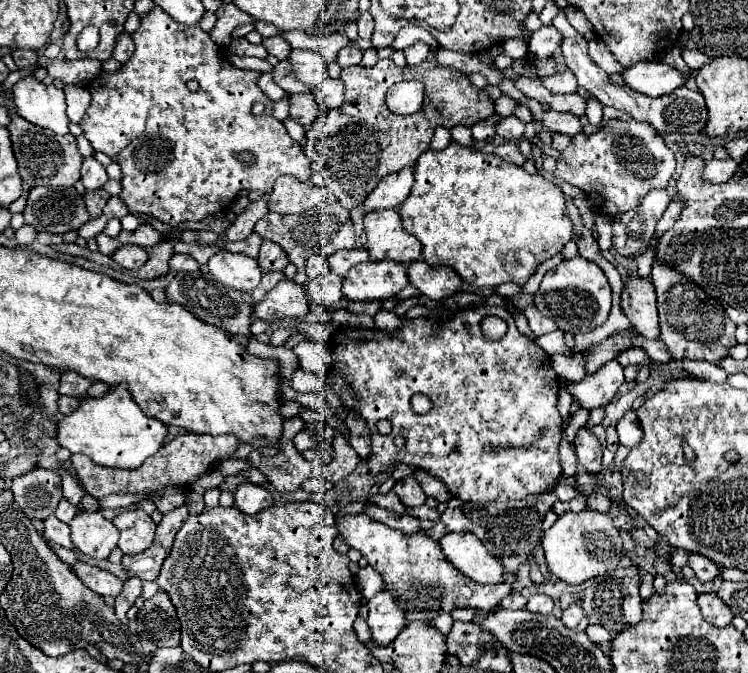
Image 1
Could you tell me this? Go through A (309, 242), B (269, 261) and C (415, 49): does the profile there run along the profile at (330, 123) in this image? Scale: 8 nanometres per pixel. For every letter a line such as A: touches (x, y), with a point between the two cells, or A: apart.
A: touches (342, 205)
B: apart
C: touches (422, 61)

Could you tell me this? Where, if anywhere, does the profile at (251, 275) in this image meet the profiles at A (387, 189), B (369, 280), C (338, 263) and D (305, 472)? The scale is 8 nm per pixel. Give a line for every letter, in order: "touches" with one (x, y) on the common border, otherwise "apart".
A: apart
B: apart
C: apart
D: apart

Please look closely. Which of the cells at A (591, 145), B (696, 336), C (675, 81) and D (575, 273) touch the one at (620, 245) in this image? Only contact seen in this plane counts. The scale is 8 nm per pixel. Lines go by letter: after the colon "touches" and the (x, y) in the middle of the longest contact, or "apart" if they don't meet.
A: touches (639, 202)
B: touches (661, 217)
C: apart
D: apart

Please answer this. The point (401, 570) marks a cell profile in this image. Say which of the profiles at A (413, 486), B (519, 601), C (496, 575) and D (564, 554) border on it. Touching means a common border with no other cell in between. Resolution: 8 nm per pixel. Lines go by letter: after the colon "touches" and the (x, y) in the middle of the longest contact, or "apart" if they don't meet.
A: apart
B: touches (503, 598)
C: touches (463, 573)
D: apart

